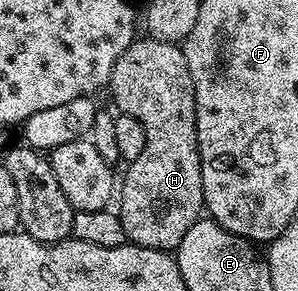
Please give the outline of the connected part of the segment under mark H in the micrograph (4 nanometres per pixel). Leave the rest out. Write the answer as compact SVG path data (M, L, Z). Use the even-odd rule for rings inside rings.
M147 36L137 37L130 48L118 56L107 89L112 90L112 102L117 106L115 109L126 116L134 116L134 120L144 125L146 132L146 148L142 148L142 156L127 163L124 182L122 178L118 186L118 213L122 228L133 246L175 251L182 236L186 236L190 229L190 224L197 222L205 213L202 164L200 153L196 151L194 80L190 80L190 68L186 64L183 49L174 42L163 42Z

